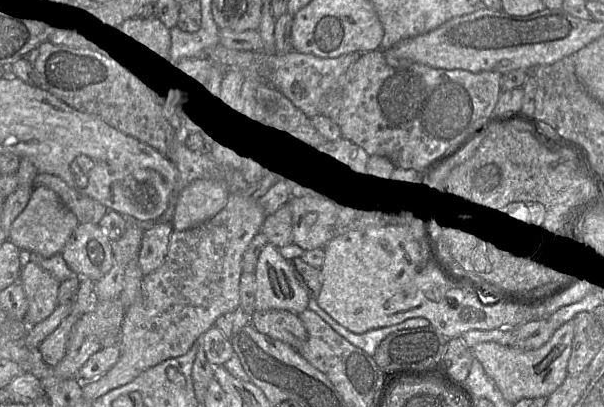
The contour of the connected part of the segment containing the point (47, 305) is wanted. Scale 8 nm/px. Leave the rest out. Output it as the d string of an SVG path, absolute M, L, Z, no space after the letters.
M33 261L22 268L20 281L28 300L25 320L31 327L54 312L61 283Z

